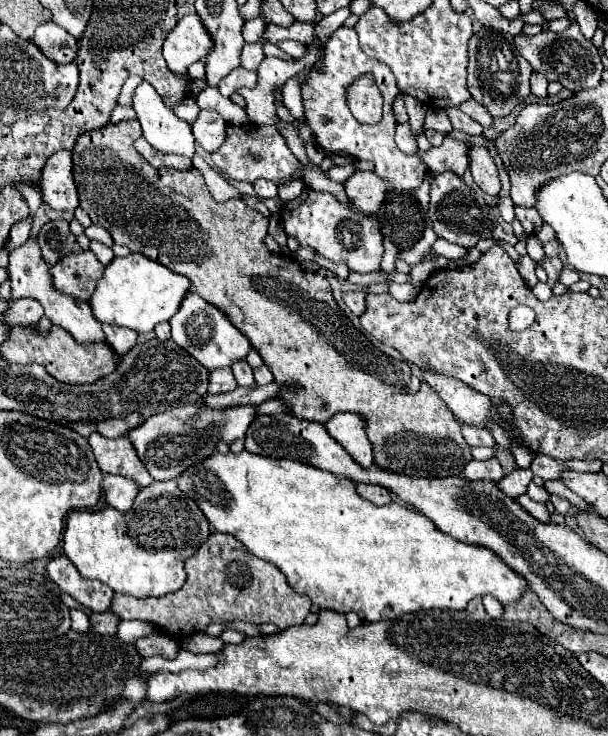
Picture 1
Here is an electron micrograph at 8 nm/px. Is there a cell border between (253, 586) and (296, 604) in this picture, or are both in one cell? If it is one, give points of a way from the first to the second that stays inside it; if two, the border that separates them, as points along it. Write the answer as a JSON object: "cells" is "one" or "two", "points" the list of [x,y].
{"cells":"one","points":[[266,598]]}

